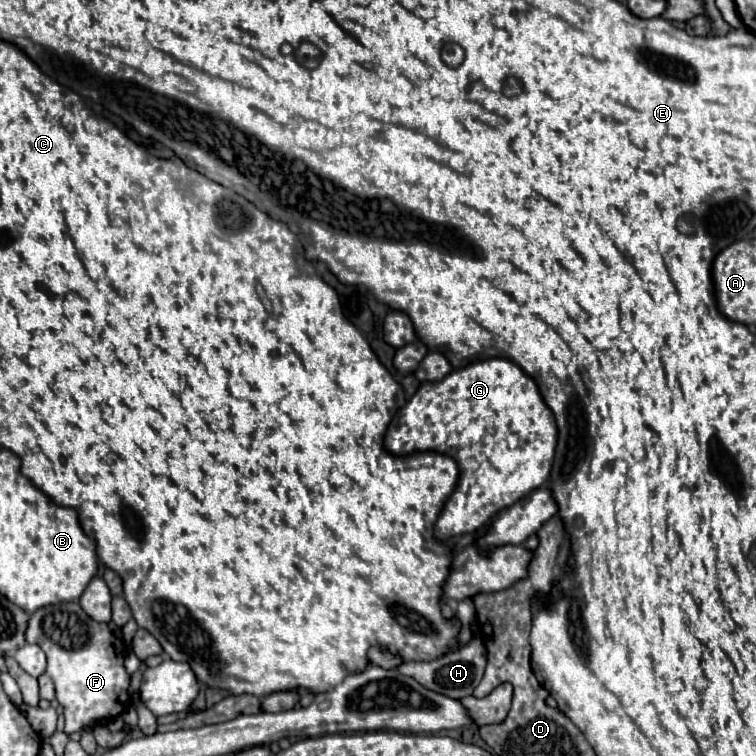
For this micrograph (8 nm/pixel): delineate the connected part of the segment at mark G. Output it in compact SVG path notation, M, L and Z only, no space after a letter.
M483 359L465 369L451 371L437 383L423 383L413 399L391 419L383 445L397 457L417 451L433 451L447 455L457 463L457 487L445 501L445 507L435 523L435 539L447 541L465 533L475 533L501 509L547 483L557 445L557 425L553 423L553 413L545 407L535 381L525 375L521 367L509 359Z

